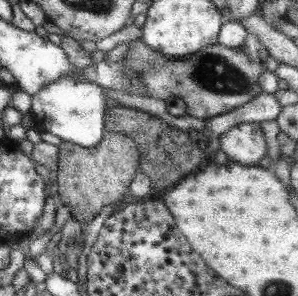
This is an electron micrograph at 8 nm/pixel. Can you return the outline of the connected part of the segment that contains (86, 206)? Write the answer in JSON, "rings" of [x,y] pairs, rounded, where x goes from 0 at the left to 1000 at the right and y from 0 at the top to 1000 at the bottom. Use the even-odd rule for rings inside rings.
{"rings":[[[346,446],[332,486],[279,500],[205,476],[195,486],[195,557],[188,574],[188,652],[205,693],[232,706],[235,733],[268,753],[299,753],[339,703],[389,689],[426,645],[463,571],[463,503],[446,470],[403,446]]]}

